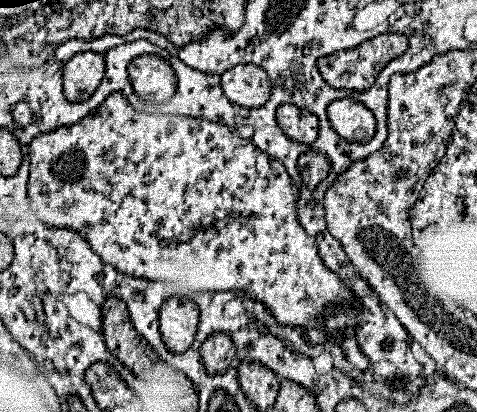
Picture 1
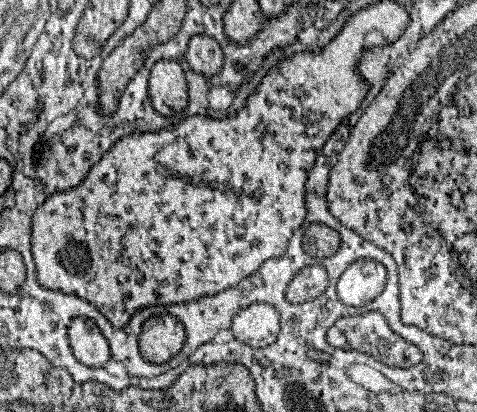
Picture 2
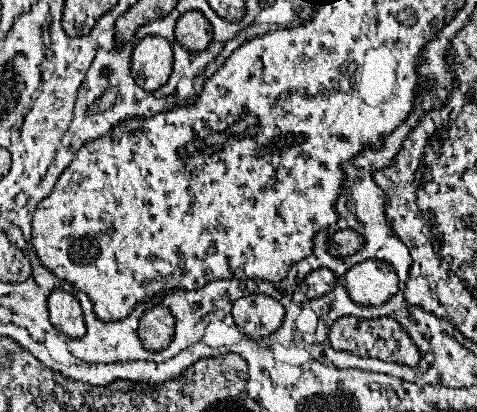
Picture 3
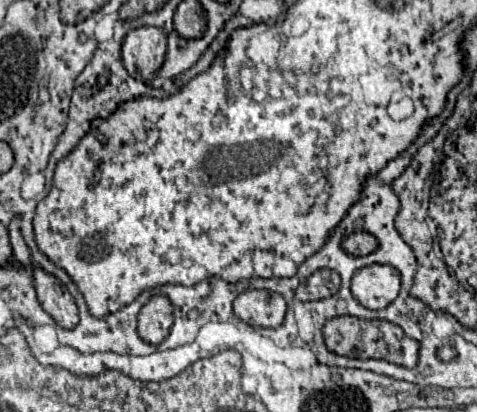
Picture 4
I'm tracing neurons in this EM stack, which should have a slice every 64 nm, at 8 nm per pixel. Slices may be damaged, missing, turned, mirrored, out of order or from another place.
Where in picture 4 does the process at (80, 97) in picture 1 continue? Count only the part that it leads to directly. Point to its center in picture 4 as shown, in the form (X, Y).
(58, 302)

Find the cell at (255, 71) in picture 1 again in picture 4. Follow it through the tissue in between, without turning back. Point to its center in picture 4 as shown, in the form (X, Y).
(259, 309)

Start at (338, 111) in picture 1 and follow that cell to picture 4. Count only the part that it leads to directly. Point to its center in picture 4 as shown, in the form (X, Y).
(375, 287)

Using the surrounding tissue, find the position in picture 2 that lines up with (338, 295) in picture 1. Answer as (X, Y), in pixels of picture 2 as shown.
(332, 110)

